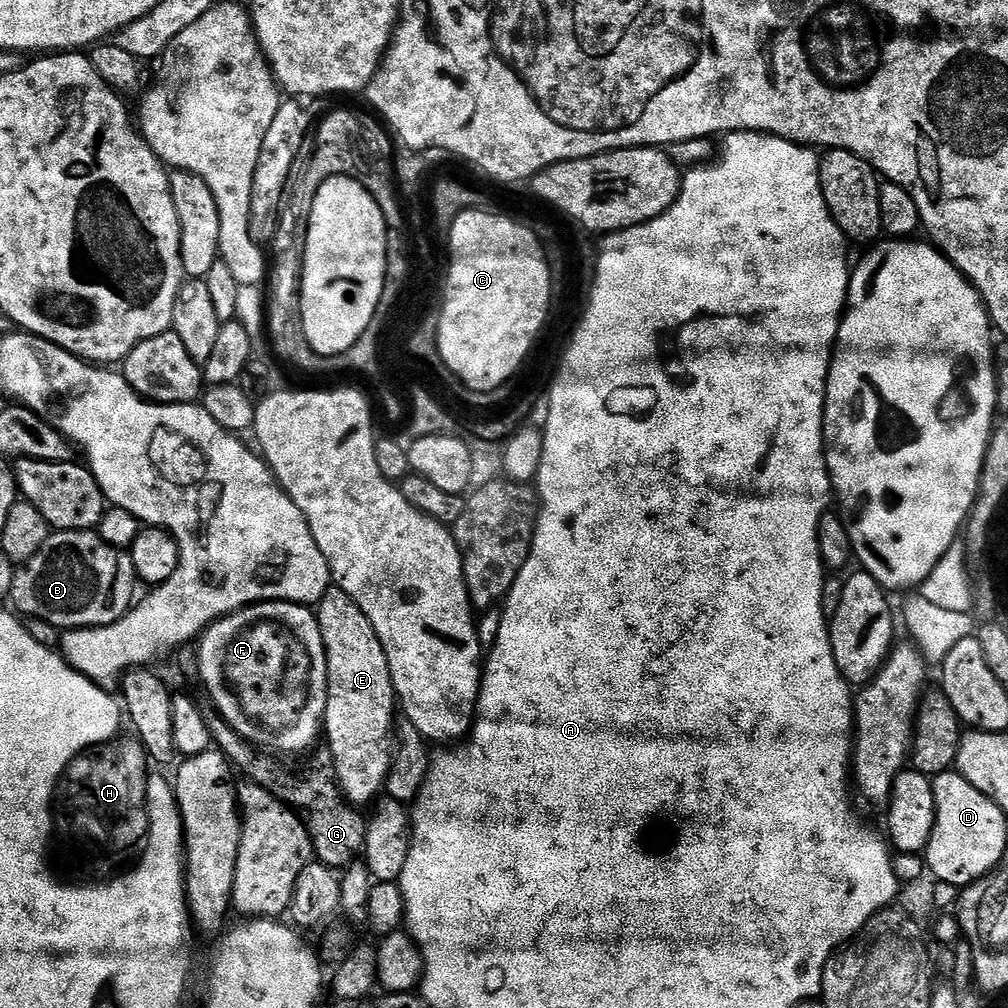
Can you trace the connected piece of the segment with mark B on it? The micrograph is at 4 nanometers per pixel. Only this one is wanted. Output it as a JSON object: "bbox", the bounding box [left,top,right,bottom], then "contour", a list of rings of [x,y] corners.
{"bbox":[10,531,138,628],"contour":[[[53,531],[42,542],[42,546],[29,558],[23,566],[16,568],[12,591],[10,593],[11,607],[37,620],[45,620],[55,628],[101,628],[121,620],[124,613],[132,607],[134,597],[132,591],[136,588],[138,573],[136,560],[128,557],[127,551],[110,546],[95,531],[83,532]]]}

